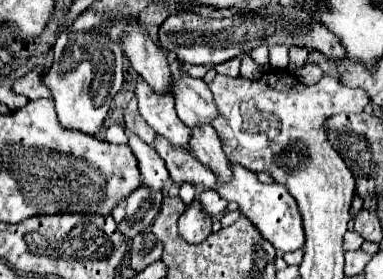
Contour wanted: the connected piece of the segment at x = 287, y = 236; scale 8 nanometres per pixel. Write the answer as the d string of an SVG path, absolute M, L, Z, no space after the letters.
M233 165L233 181L229 185L217 185L217 193L227 201L235 201L239 205L239 211L259 229L259 233L277 251L287 253L287 251L303 249L303 243L305 243L303 217L297 207L297 201L289 195L289 191L283 185L277 185L277 183L263 185L257 181L255 173L247 171L241 165Z

